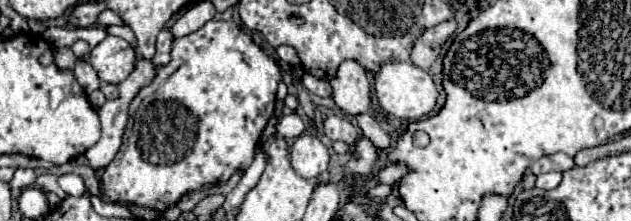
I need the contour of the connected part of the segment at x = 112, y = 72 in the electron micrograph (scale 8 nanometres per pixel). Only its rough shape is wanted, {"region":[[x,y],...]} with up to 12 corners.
{"region":[[108,35],[88,63],[100,81],[122,83],[136,53],[122,37]]}

